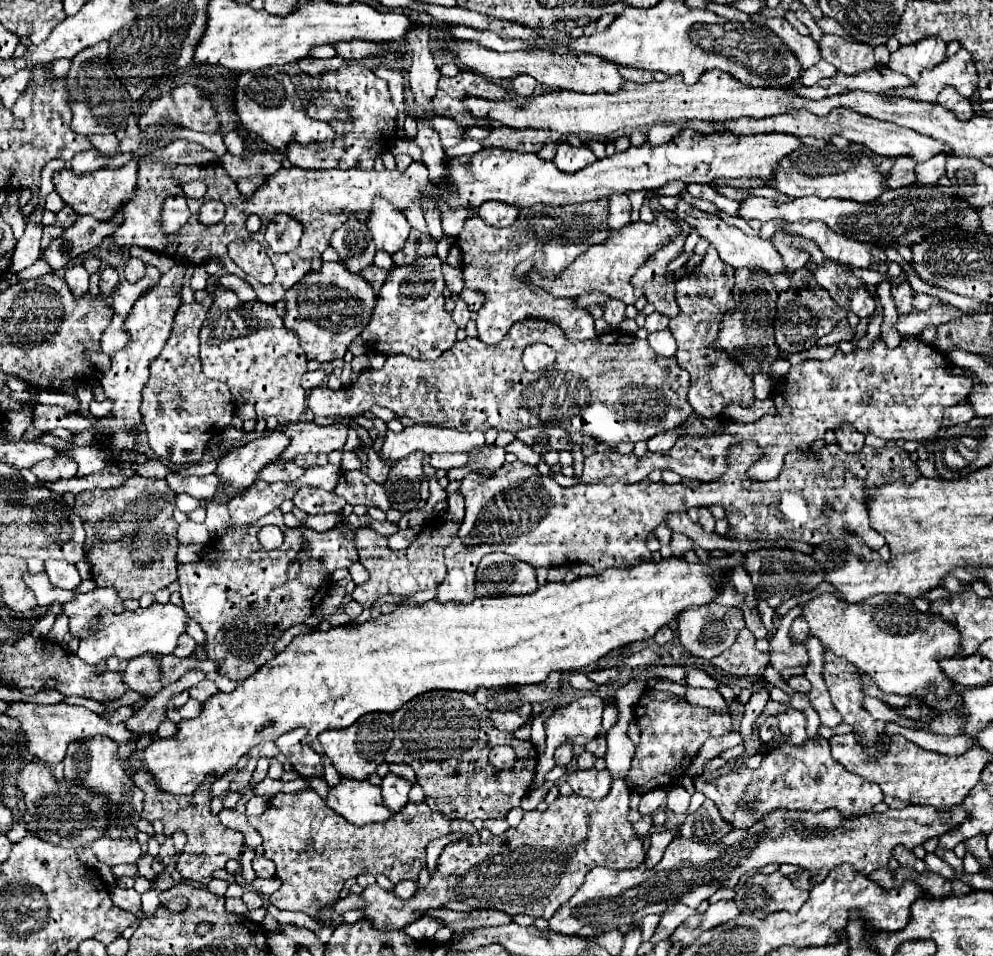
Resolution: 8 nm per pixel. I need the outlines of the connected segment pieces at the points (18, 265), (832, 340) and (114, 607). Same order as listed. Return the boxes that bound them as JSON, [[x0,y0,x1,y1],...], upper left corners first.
[[11,222,41,272],[817,320,857,346],[63,588,123,638]]

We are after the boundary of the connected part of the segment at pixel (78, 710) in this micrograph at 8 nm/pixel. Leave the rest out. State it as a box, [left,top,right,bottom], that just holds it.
[5,702,135,766]

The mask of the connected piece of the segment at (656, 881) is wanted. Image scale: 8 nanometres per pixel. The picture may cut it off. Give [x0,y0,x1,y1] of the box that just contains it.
[549,806,969,936]

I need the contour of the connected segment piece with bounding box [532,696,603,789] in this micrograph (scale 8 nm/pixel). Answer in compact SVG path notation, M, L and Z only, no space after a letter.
M583 696L583 698L577 698L575 702L571 702L569 706L555 710L555 714L545 720L546 748L537 759L533 789L538 789L543 784L545 775L556 766L554 753L557 746L561 746L565 742L585 746L589 740L597 738L597 734L601 732L601 716L603 716L603 700L599 696Z

